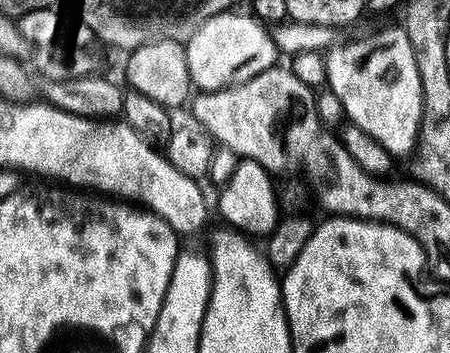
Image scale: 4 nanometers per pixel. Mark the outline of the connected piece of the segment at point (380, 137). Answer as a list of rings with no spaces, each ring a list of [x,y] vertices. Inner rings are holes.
[[[403,25],[384,26],[365,38],[354,39],[353,42],[341,41],[327,51],[324,63],[328,73],[327,89],[334,96],[338,96],[343,117],[348,118],[351,125],[362,128],[366,136],[374,136],[374,140],[378,140],[378,144],[382,144],[382,148],[386,148],[386,152],[390,152],[393,159],[407,159],[415,151],[416,138],[420,135],[424,97],[414,48],[410,48],[410,36]]]

